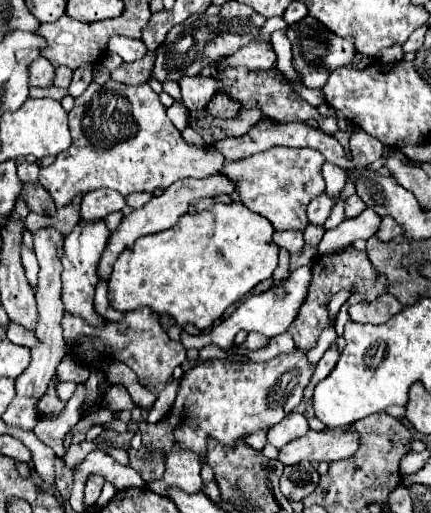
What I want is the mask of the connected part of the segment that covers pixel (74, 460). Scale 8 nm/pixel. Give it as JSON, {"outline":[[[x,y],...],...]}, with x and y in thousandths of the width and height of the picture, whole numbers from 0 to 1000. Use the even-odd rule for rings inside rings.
{"outline":[[[190,860],[190,864],[181,864],[181,867],[162,867],[158,887],[148,887],[148,899],[144,899],[148,914],[158,914],[158,922],[172,922],[172,914],[176,914],[176,910],[195,899],[195,891],[200,891],[204,883],[213,883],[218,875],[227,875],[227,867],[213,864],[213,860]]]}

